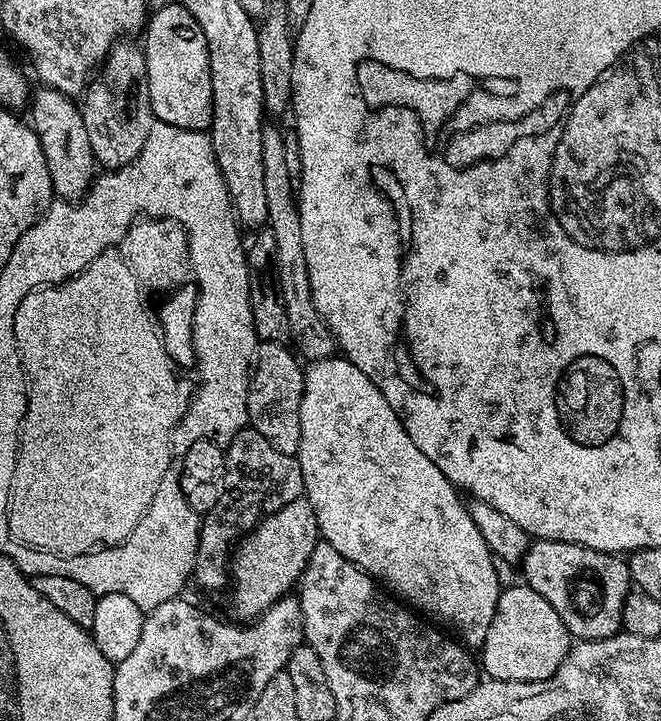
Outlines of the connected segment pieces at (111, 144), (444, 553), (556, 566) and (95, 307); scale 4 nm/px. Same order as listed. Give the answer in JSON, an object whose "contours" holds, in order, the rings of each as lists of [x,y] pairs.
{"contours":[[[[136,42],[113,44],[82,96],[90,150],[94,150],[97,165],[104,170],[119,170],[138,158],[142,146],[146,146],[146,138],[150,138],[150,126],[154,123],[144,49],[139,43],[132,43]]],[[[333,354],[327,356],[325,360],[314,360],[304,368],[298,459],[304,483],[302,496],[303,499],[310,502],[310,506],[314,506],[314,514],[318,518],[323,543],[334,546],[334,550],[338,550],[338,554],[342,554],[342,558],[356,564],[373,580],[383,585],[389,593],[395,594],[401,601],[411,605],[413,609],[419,610],[421,613],[429,612],[430,615],[452,624],[453,630],[451,629],[451,631],[469,649],[483,649],[486,642],[486,630],[490,630],[490,622],[494,622],[494,610],[498,606],[498,598],[502,591],[500,576],[496,573],[497,561],[486,546],[486,538],[482,538],[482,534],[478,534],[478,526],[474,526],[474,518],[468,513],[465,501],[460,501],[462,496],[456,485],[444,477],[442,470],[438,470],[438,466],[434,466],[434,462],[430,462],[430,458],[426,458],[426,454],[422,454],[422,450],[418,450],[418,446],[414,446],[414,438],[410,438],[410,434],[406,434],[398,414],[394,414],[394,410],[390,406],[390,402],[386,402],[382,390],[378,390],[378,386],[374,386],[374,382],[370,382],[370,378],[366,378],[366,374],[362,374],[362,370],[358,370],[358,366],[354,366],[349,360],[344,359],[343,355]]],[[[533,539],[528,545],[528,553],[522,561],[523,579],[529,588],[533,588],[554,610],[558,610],[558,618],[566,625],[569,633],[577,641],[605,640],[615,636],[622,628],[621,610],[630,591],[632,576],[628,573],[627,559],[611,552],[599,552],[593,548],[584,548],[581,544],[571,544],[561,540]]],[[[119,247],[107,248],[74,278],[63,280],[61,284],[37,288],[35,292],[26,294],[26,298],[22,298],[14,314],[12,329],[16,348],[20,351],[20,360],[24,364],[26,380],[30,385],[28,410],[22,421],[20,447],[16,449],[16,469],[8,499],[10,534],[20,544],[55,556],[77,556],[94,552],[98,548],[112,548],[115,544],[122,543],[132,533],[134,526],[138,526],[142,514],[146,514],[154,498],[154,490],[158,490],[160,479],[173,467],[172,435],[183,416],[184,402],[183,399],[180,400],[178,392],[178,382],[174,374],[175,365],[165,350],[155,317],[148,313],[148,308],[144,305],[143,294],[145,295],[142,285],[126,262],[124,253]]]]}

